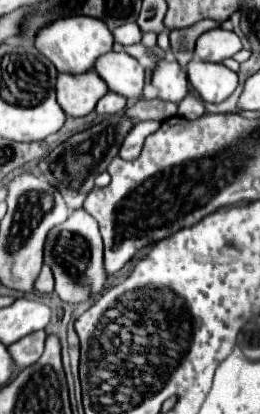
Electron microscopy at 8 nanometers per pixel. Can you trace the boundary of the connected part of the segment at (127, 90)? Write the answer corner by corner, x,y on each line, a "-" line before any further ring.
107,52
99,62
95,62
93,70
103,78
109,90
125,96
125,98
141,98
145,84
145,70
139,66
135,58
127,52

